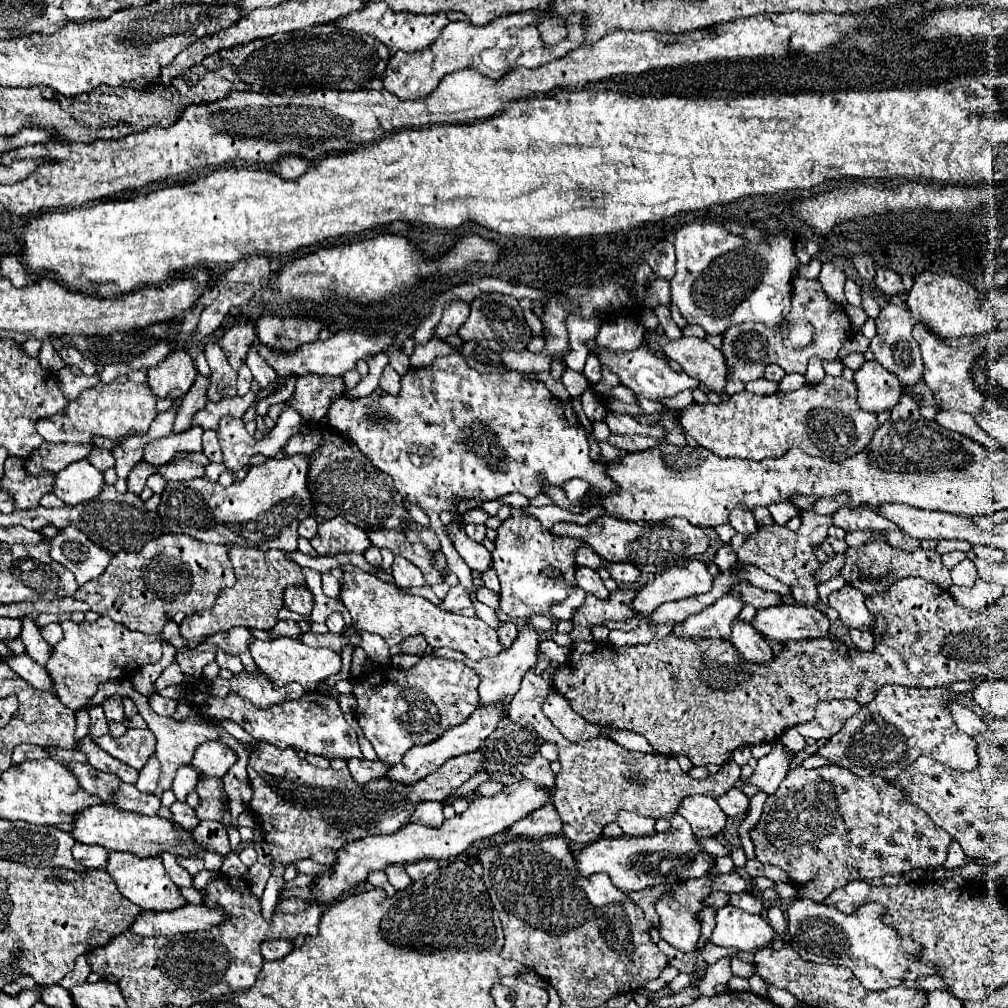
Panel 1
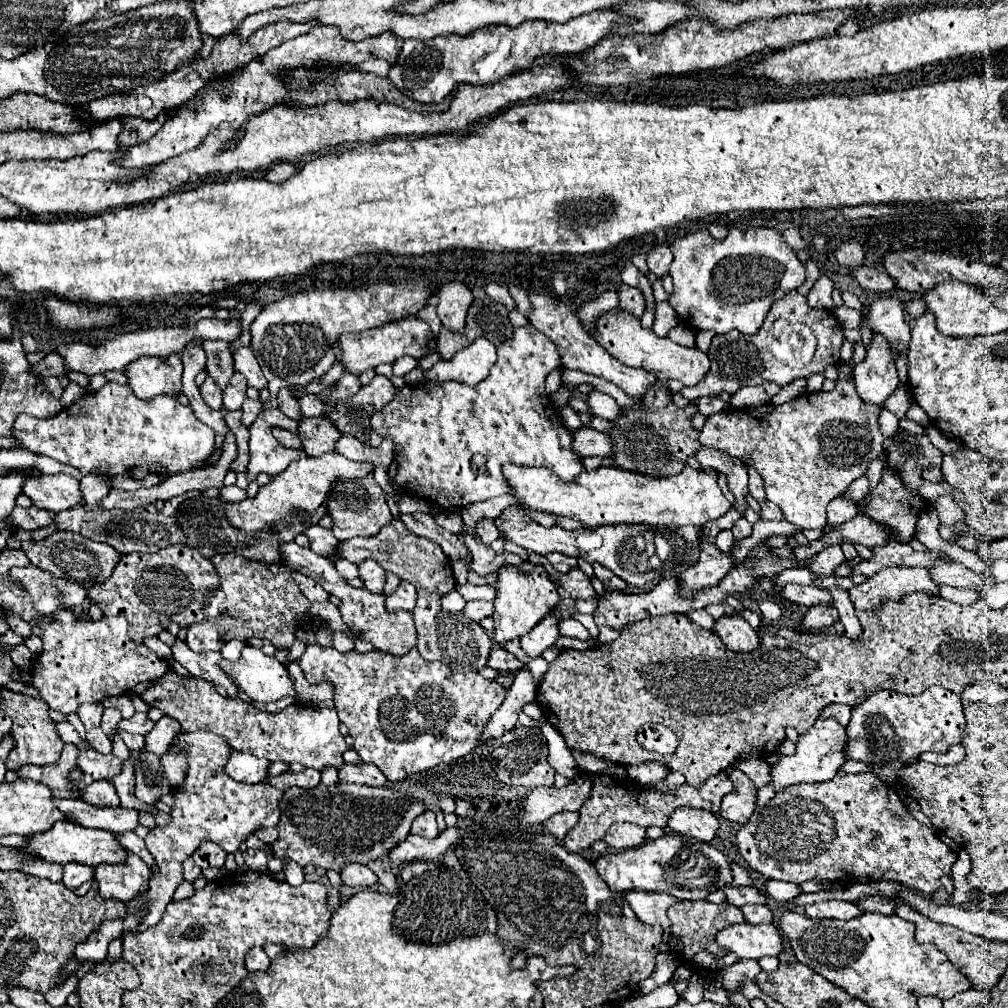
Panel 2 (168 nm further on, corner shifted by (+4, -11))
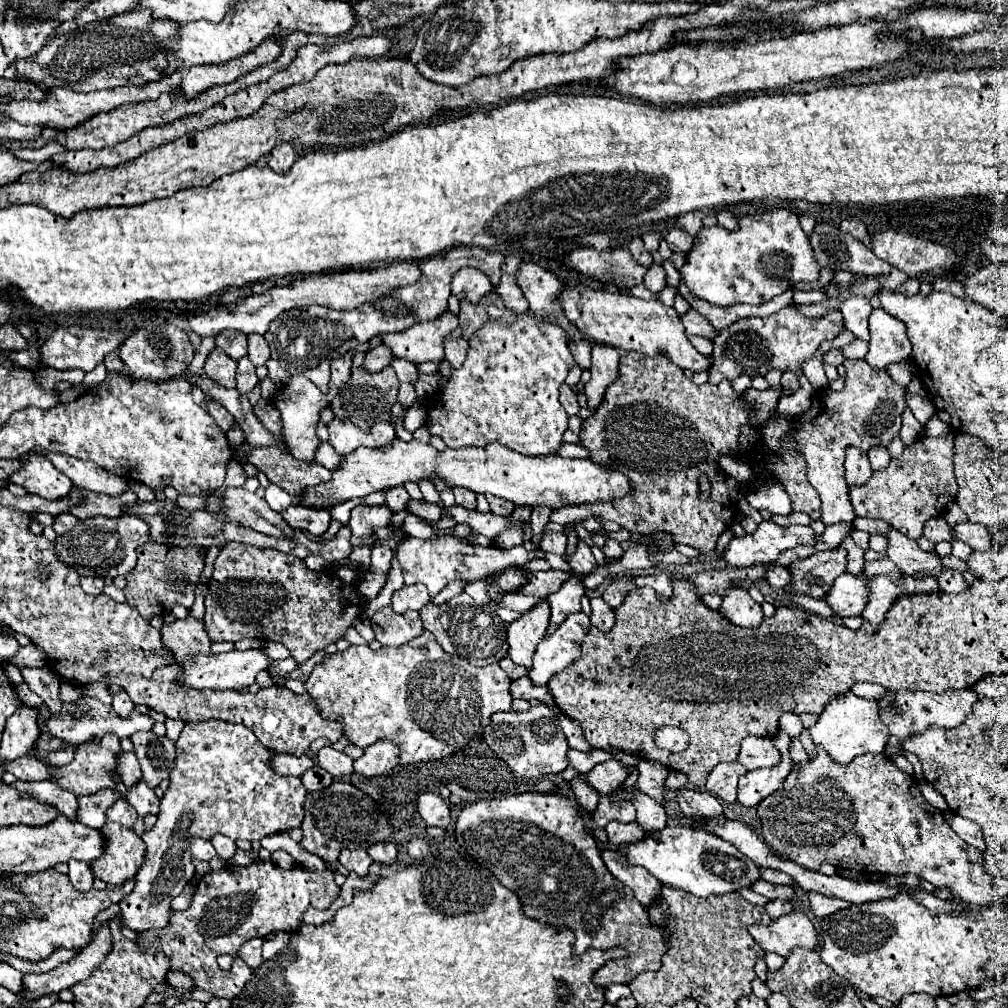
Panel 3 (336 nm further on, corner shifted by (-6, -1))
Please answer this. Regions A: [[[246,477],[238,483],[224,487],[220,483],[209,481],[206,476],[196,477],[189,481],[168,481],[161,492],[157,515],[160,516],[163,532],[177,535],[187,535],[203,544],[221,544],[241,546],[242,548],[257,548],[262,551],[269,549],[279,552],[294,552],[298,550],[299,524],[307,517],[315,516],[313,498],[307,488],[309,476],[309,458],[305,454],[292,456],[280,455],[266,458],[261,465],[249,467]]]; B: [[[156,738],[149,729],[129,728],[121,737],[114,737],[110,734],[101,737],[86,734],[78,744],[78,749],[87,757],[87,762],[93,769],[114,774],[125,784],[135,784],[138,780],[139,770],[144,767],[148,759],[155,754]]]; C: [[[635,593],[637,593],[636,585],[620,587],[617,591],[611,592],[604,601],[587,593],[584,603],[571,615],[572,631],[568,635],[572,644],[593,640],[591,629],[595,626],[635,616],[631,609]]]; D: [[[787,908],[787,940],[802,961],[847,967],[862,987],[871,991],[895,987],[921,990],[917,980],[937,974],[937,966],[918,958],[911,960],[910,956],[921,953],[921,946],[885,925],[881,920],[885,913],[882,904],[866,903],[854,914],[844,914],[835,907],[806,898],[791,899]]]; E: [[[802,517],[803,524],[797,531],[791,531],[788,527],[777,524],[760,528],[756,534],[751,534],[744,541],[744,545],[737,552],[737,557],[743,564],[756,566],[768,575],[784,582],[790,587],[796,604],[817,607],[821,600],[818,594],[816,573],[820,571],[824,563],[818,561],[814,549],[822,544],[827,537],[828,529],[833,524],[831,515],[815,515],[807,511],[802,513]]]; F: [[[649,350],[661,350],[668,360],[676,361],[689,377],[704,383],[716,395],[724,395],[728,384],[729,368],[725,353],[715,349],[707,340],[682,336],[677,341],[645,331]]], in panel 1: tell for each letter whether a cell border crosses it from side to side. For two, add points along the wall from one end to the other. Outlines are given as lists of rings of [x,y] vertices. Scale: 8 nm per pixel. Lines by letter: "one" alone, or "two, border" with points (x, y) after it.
A: one
B: two, border (92, 736), (91, 738), (112, 756), (138, 770)
C: one
D: one
E: one
F: one

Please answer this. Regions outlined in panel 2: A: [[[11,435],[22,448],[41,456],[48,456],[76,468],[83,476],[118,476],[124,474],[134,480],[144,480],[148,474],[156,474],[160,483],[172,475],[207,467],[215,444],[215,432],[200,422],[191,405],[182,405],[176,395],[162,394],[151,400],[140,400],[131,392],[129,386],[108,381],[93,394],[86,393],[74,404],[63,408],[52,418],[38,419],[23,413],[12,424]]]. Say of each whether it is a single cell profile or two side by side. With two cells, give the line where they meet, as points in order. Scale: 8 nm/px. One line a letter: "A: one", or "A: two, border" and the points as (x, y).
A: one

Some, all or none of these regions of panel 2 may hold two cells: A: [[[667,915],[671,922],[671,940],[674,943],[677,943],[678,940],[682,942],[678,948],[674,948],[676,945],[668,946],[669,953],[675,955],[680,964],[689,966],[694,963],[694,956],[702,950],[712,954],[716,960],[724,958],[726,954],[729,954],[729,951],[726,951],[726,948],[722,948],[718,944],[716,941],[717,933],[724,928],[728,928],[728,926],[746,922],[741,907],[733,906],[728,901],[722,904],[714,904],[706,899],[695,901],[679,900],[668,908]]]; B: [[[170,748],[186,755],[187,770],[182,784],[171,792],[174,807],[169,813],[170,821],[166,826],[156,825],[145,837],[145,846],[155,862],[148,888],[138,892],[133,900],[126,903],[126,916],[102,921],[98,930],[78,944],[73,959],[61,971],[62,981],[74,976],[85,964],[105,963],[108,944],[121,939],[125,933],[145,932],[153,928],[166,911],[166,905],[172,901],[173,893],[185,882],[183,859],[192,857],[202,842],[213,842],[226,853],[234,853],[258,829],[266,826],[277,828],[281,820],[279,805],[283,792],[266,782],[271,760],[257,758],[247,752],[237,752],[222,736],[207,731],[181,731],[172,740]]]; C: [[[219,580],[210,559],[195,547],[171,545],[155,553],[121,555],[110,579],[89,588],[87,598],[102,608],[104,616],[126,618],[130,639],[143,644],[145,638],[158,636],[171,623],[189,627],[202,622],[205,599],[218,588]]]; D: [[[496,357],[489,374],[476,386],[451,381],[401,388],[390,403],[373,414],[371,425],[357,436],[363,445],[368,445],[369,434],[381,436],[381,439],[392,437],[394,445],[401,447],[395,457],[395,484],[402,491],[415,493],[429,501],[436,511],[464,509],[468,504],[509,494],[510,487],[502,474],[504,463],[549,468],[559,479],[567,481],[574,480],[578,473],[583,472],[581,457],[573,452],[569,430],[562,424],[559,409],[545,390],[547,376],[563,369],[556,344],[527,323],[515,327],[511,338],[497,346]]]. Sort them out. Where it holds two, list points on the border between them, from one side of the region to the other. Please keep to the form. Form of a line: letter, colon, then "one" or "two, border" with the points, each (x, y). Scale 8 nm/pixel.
A: one
B: two, border (232, 748), (225, 763), (225, 772), (238, 781), (250, 783), (265, 782)
C: one
D: one

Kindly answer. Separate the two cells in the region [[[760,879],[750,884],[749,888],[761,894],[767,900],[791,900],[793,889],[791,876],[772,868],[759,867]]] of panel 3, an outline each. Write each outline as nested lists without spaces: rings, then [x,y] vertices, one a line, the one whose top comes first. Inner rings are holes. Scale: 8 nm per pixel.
[[[759,867],[759,876],[760,879],[771,882],[771,884],[791,885],[792,881],[791,876],[785,872],[767,867]]]
[[[756,880],[753,884],[750,884],[749,888],[754,892],[761,894],[767,898],[767,900],[791,900],[793,895],[793,889],[791,885],[783,884],[771,884],[765,880]]]

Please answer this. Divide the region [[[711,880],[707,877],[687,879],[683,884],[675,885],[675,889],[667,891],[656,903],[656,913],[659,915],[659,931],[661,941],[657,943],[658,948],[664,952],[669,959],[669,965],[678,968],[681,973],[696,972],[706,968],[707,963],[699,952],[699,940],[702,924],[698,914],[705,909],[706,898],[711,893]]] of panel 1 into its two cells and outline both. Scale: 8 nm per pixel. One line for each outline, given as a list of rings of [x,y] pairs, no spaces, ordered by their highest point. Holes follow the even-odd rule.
[[[707,877],[687,879],[683,884],[675,885],[675,889],[667,891],[656,903],[656,913],[659,915],[659,931],[661,939],[680,949],[684,953],[699,952],[699,940],[702,924],[698,914],[705,909],[706,898],[711,893],[711,880]]]
[[[661,940],[657,943],[658,948],[664,952],[664,955],[669,959],[669,965],[678,968],[681,973],[696,972],[696,970],[706,968],[707,963],[700,952],[684,953],[680,949],[675,949],[673,945]]]

